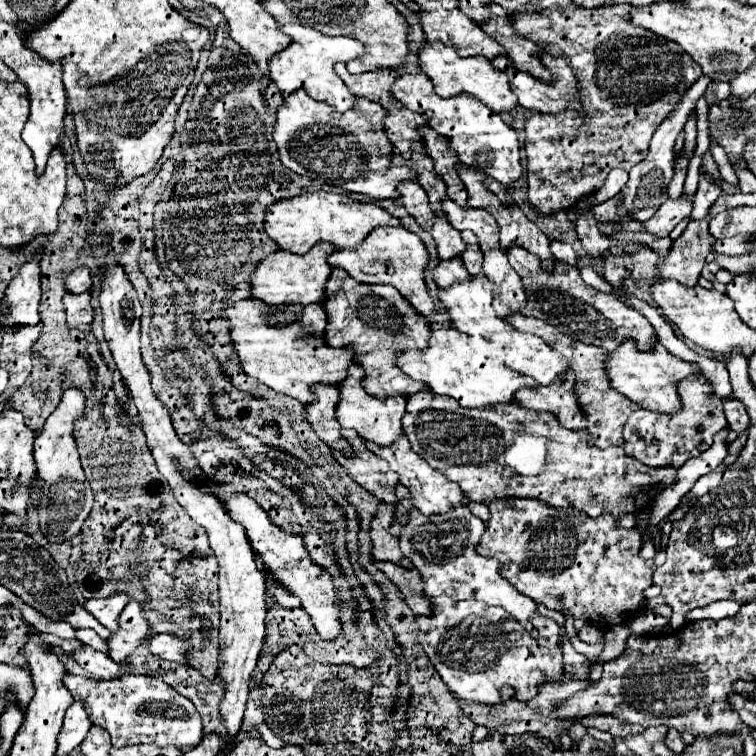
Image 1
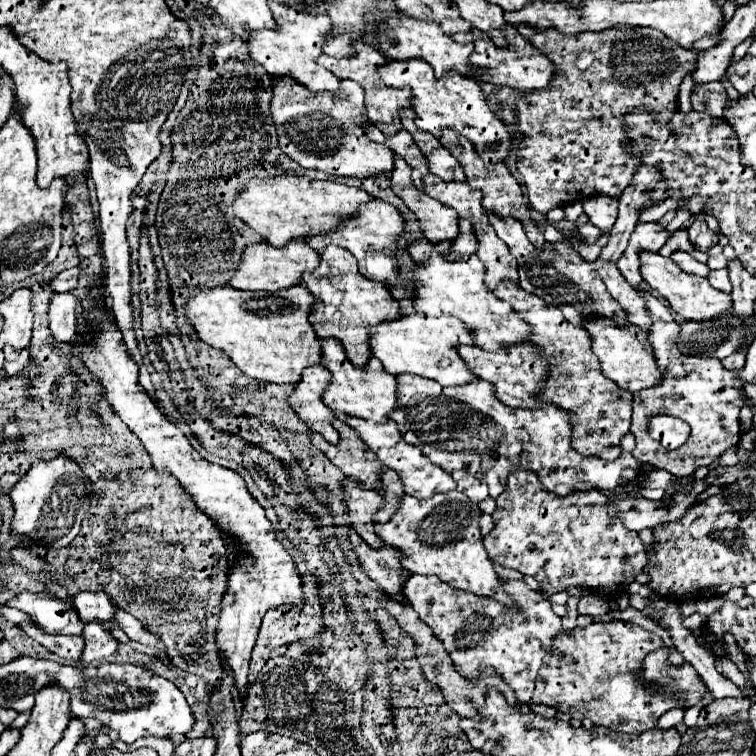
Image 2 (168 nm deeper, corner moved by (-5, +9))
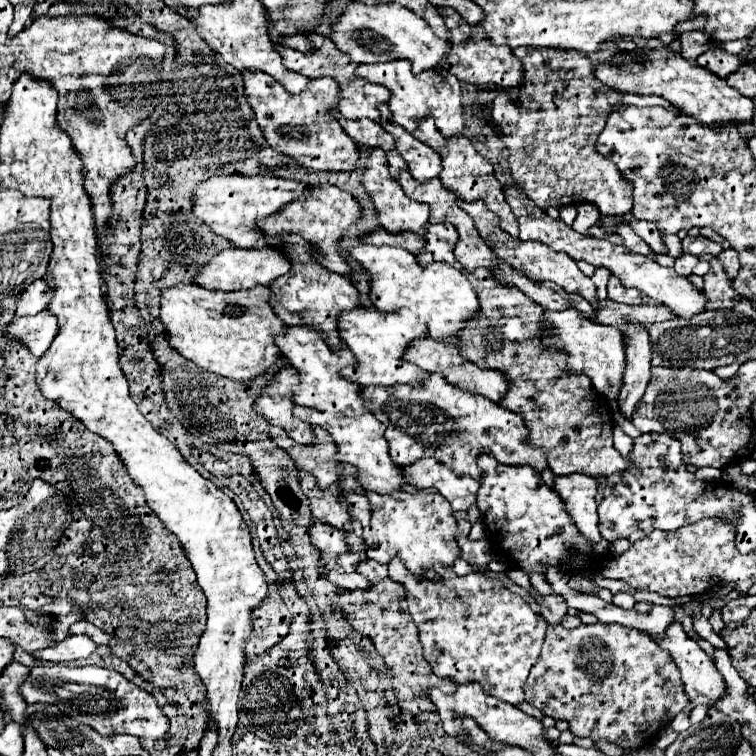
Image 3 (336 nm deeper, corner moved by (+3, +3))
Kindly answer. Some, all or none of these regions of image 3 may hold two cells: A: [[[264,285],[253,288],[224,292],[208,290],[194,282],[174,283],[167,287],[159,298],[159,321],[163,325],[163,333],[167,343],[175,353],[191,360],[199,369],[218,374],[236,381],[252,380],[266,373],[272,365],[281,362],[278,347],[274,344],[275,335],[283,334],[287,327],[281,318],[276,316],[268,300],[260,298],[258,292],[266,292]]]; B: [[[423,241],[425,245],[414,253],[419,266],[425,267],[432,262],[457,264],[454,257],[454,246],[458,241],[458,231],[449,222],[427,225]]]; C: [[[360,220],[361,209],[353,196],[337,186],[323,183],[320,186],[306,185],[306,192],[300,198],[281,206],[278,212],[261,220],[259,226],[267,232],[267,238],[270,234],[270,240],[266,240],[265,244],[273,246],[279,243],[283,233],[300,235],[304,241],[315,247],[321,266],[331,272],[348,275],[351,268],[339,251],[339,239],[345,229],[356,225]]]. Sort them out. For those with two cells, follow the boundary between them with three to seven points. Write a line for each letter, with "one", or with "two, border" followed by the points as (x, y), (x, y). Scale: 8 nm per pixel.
A: one
B: one
C: one

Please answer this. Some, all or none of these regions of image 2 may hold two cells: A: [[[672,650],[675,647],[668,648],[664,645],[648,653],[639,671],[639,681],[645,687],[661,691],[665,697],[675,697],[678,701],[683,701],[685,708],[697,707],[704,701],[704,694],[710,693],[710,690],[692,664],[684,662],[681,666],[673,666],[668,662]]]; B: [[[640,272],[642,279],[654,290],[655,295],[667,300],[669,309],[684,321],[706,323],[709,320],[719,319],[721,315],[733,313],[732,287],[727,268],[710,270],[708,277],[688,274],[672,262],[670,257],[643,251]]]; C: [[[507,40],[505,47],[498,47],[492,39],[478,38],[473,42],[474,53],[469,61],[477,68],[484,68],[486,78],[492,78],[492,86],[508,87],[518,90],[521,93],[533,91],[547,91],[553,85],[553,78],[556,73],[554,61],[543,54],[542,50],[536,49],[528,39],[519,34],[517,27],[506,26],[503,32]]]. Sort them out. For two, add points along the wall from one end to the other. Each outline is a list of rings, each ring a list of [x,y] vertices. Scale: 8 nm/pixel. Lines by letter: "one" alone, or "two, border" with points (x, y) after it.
A: one
B: two, border (707, 277), (707, 281), (713, 287), (730, 293)
C: one

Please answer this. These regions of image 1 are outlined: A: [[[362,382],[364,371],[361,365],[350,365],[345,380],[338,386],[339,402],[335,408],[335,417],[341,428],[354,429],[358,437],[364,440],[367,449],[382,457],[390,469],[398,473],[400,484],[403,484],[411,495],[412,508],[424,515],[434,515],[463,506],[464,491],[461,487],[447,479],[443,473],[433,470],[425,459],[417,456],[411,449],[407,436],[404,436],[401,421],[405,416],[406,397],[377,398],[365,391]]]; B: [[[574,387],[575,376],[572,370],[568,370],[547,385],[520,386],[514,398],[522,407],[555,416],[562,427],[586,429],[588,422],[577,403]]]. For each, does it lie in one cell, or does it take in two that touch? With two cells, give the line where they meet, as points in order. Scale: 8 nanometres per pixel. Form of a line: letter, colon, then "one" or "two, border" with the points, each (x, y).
A: two, border (403, 436), (401, 435), (387, 445), (376, 444), (370, 440), (365, 442)
B: one

